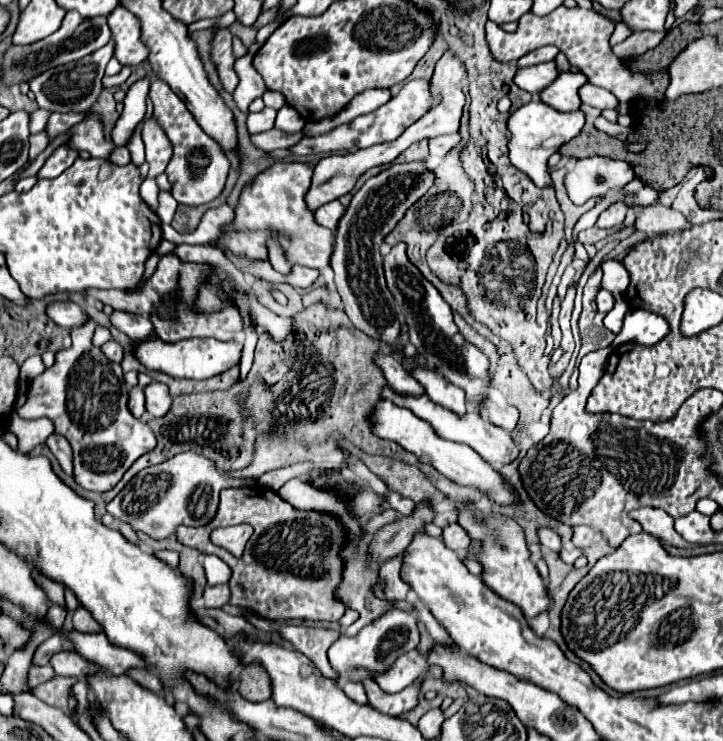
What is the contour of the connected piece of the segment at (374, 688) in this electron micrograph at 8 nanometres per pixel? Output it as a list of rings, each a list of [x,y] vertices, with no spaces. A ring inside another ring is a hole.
[[[368,677],[363,681],[367,697],[369,697],[369,703],[373,707],[377,707],[381,713],[387,713],[387,715],[401,715],[401,713],[413,709],[417,705],[417,701],[419,701],[419,693],[417,693],[419,691],[419,683],[421,681],[409,685],[407,689],[403,689],[399,693],[389,695],[389,693],[383,693],[373,679]]]

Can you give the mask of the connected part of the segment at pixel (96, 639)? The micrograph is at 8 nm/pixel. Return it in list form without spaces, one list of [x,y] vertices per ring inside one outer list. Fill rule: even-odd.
[[[73,631],[73,633],[65,633],[65,637],[69,637],[75,643],[75,649],[81,657],[93,661],[99,667],[105,667],[115,675],[123,675],[133,667],[145,669],[145,661],[141,661],[137,653],[133,653],[131,649],[117,649],[117,645],[109,645],[105,633]]]

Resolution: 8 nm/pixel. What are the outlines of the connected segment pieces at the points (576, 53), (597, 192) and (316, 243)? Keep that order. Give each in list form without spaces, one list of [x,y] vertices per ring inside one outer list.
[[[565,5],[557,7],[555,11],[551,11],[545,17],[539,17],[535,13],[525,13],[519,19],[519,27],[515,33],[505,33],[503,29],[499,29],[495,23],[487,23],[487,41],[491,47],[491,53],[497,61],[517,61],[519,57],[543,47],[543,45],[555,45],[559,47],[559,51],[563,51],[571,63],[571,67],[577,67],[585,77],[587,83],[597,85],[597,87],[605,87],[609,89],[619,105],[627,103],[629,99],[637,97],[637,95],[647,95],[647,97],[655,97],[655,99],[663,99],[665,97],[665,89],[669,87],[669,73],[633,73],[629,67],[625,69],[623,61],[617,59],[611,51],[609,39],[613,35],[615,23],[605,19],[603,15],[595,13],[593,9],[567,9]]]
[[[587,157],[565,175],[565,189],[575,205],[583,205],[591,197],[603,197],[611,189],[625,187],[633,177],[633,169],[625,161]]]
[[[275,163],[269,171],[257,175],[255,181],[243,189],[243,193],[239,197],[237,211],[235,211],[235,221],[229,227],[227,235],[223,239],[219,239],[217,243],[223,245],[223,247],[229,247],[231,251],[235,251],[235,255],[243,253],[243,255],[253,257],[253,259],[267,259],[265,241],[275,235],[271,229],[277,229],[279,233],[289,237],[287,259],[289,259],[291,265],[299,263],[299,265],[319,269],[319,271],[329,267],[329,253],[333,253],[333,231],[317,225],[313,221],[313,213],[309,213],[309,209],[305,205],[305,193],[307,193],[309,183],[311,183],[311,173],[313,173],[313,167],[305,165],[305,163]]]

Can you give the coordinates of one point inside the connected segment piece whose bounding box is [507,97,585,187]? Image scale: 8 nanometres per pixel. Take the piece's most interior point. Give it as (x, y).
(536, 131)

